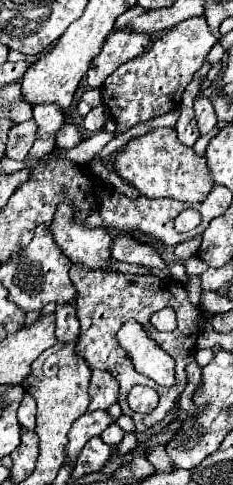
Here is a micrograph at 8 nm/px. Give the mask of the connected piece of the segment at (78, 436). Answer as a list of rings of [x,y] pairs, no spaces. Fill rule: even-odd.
[[[91,411],[91,413],[81,415],[81,417],[73,423],[73,427],[71,427],[69,435],[67,435],[67,437],[69,437],[69,443],[67,443],[65,461],[67,461],[67,463],[73,463],[73,461],[77,459],[77,455],[79,455],[79,451],[83,449],[83,445],[85,445],[91,437],[101,435],[103,429],[105,429],[109,423],[113,423],[113,421],[111,421],[111,417],[107,415],[107,411]]]

